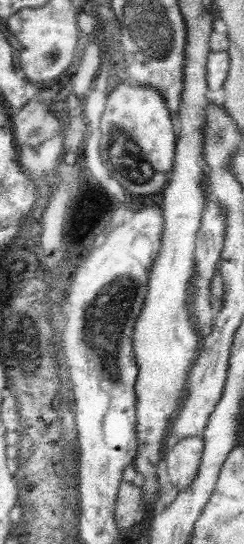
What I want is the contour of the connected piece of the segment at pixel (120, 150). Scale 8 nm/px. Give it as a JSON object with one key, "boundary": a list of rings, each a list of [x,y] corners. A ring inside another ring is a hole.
{"boundary":[[[129,79],[117,85],[107,98],[105,115],[101,117],[101,157],[108,173],[134,197],[145,197],[162,191],[166,187],[169,174],[173,169],[177,134],[173,119],[165,106],[163,95],[152,88],[142,87]]]}

